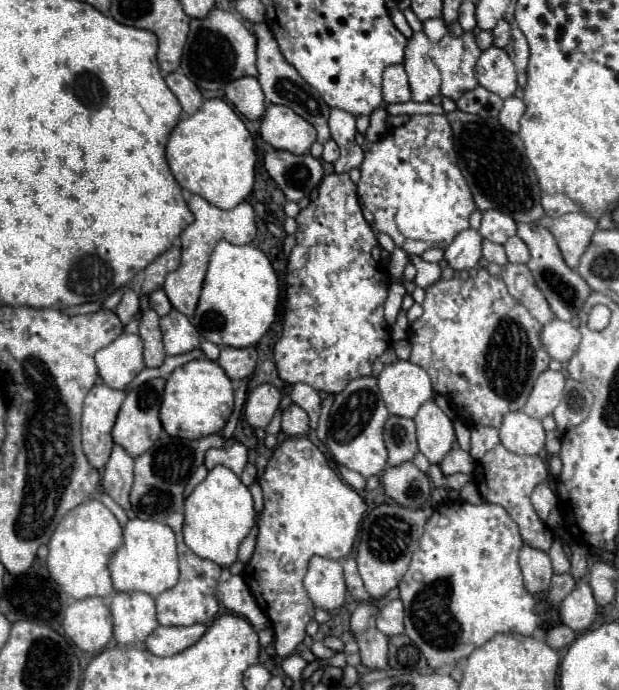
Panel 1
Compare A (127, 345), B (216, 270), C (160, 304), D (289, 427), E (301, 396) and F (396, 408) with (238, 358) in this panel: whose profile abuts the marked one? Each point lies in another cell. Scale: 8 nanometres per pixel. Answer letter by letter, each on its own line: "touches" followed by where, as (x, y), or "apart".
A: apart
B: touches (239, 347)
C: apart
D: apart
E: apart
F: apart

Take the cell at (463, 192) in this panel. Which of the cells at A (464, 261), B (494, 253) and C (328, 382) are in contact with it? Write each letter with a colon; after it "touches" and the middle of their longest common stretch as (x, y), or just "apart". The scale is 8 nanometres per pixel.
A: touches (456, 236)
B: apart
C: touches (358, 196)

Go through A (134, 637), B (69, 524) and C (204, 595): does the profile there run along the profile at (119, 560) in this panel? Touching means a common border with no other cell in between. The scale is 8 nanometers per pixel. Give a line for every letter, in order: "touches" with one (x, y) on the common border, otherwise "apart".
A: touches (133, 591)
B: touches (108, 568)
C: touches (176, 559)

